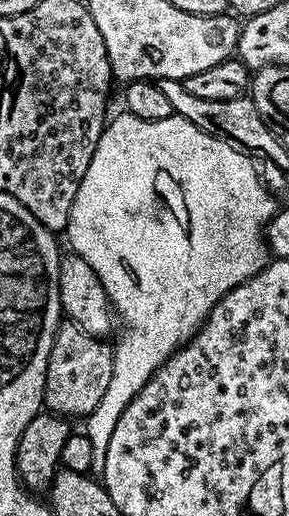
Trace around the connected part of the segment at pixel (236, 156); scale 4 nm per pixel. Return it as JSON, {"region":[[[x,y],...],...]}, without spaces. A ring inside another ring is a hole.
{"region":[[[122,112],[118,118],[108,119],[105,131],[101,133],[99,144],[95,148],[95,156],[91,156],[91,164],[87,164],[87,176],[79,184],[79,192],[75,192],[75,204],[71,204],[71,216],[67,227],[72,253],[77,254],[87,264],[95,276],[103,284],[103,288],[109,297],[110,307],[115,311],[116,317],[125,327],[121,330],[121,343],[113,346],[113,367],[111,368],[111,380],[107,383],[107,392],[103,392],[103,400],[84,419],[83,433],[87,440],[91,440],[91,456],[95,460],[103,460],[107,456],[107,444],[111,444],[111,432],[115,432],[115,424],[123,412],[123,408],[134,396],[141,391],[143,384],[151,380],[151,376],[165,363],[177,349],[185,345],[198,328],[205,323],[204,306],[210,305],[227,292],[231,292],[239,284],[243,284],[248,278],[253,278],[267,264],[267,213],[265,205],[271,199],[270,191],[265,189],[255,172],[255,164],[243,152],[231,148],[229,142],[218,138],[216,134],[209,133],[208,129],[196,126],[189,118],[180,118],[180,113],[174,112],[167,119],[149,120],[140,119],[128,112]]]}

